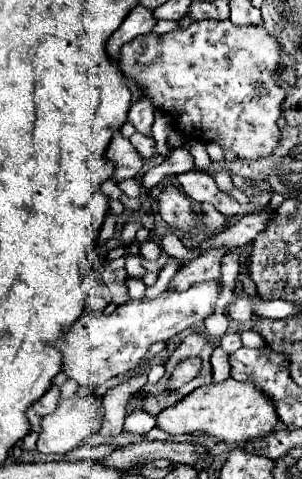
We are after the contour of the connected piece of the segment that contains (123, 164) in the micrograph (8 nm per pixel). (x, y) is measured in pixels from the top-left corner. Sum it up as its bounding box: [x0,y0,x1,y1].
[107,132,143,180]

